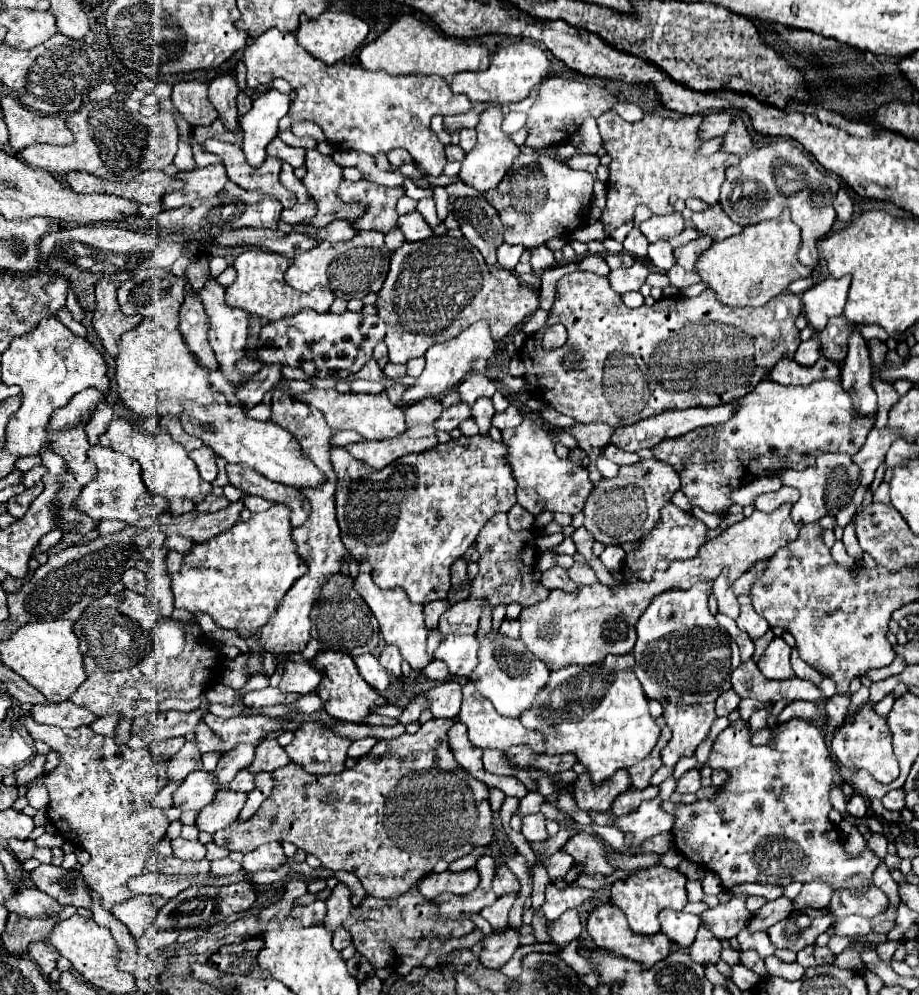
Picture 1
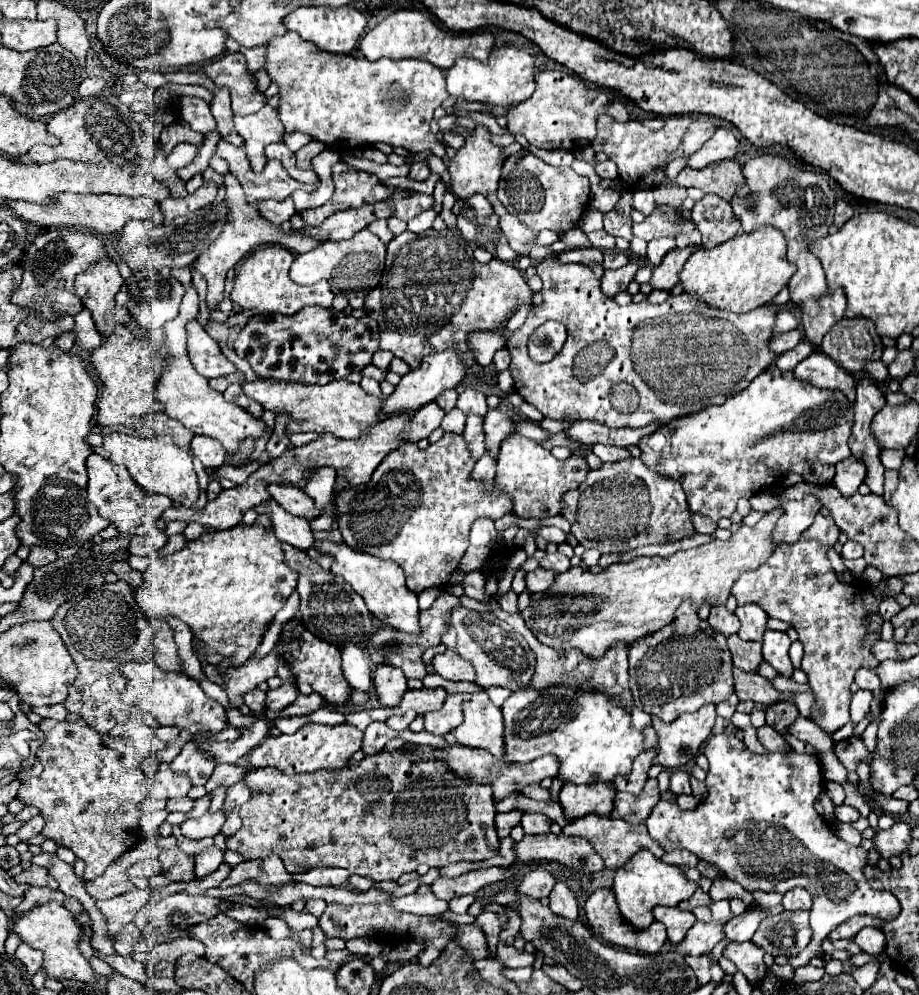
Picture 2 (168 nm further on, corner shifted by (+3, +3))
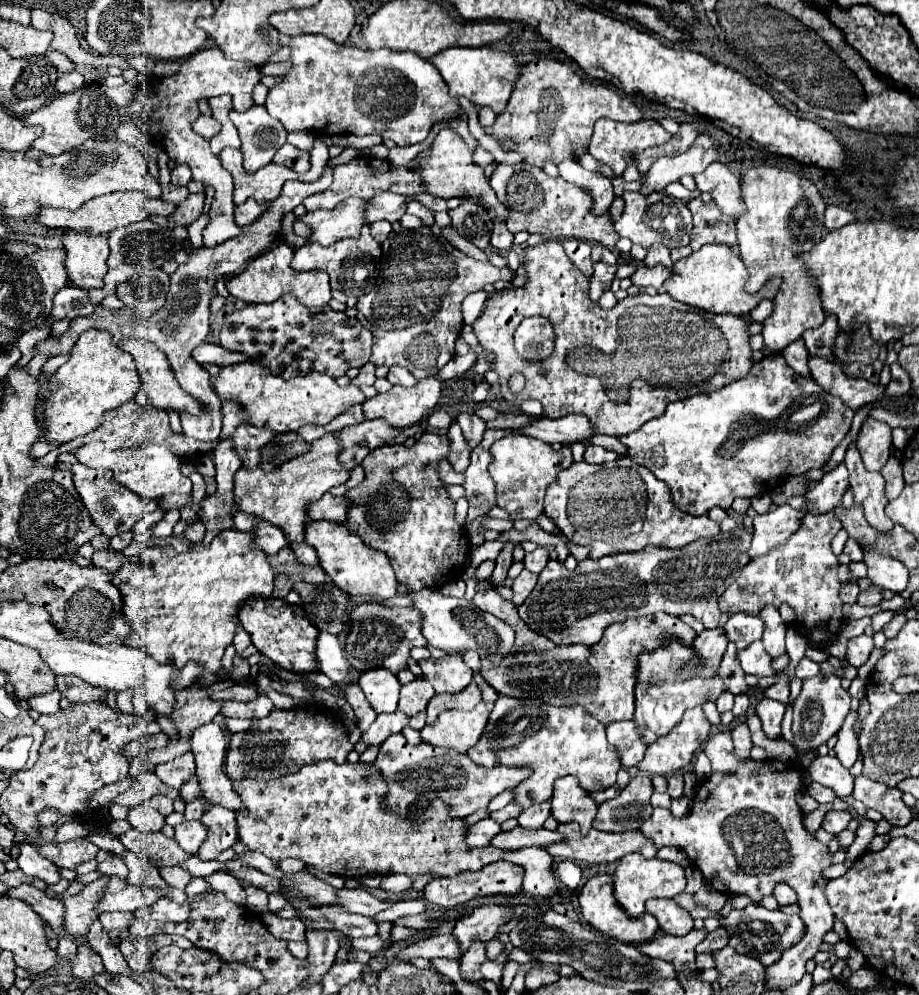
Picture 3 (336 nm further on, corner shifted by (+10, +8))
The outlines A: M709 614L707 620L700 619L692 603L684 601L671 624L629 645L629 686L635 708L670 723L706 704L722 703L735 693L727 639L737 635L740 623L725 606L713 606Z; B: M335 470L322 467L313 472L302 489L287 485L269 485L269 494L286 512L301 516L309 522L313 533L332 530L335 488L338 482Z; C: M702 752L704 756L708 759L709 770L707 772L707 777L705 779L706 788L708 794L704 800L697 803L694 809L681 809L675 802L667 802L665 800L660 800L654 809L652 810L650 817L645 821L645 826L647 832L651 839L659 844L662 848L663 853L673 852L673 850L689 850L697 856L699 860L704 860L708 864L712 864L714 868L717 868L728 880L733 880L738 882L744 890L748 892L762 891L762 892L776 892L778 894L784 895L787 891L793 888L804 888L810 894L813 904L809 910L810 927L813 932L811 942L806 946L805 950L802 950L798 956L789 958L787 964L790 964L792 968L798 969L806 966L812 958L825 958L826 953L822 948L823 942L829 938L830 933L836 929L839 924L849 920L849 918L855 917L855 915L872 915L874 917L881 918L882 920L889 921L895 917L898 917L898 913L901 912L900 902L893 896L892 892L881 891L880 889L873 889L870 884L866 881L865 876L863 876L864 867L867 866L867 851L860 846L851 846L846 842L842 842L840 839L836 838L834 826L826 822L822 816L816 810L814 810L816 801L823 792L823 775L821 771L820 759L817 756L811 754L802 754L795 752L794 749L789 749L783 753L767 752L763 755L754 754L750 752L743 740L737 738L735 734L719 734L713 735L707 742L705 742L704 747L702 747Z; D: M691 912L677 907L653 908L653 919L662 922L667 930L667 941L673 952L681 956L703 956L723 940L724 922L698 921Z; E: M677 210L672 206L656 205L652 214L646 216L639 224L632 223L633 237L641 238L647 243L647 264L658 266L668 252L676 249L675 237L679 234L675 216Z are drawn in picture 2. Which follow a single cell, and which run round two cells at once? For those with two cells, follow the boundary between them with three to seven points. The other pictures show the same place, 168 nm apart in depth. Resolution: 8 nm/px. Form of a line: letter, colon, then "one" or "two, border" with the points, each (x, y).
A: two, border (707, 620), (707, 623), (726, 639)
B: two, border (300, 489), (313, 499), (320, 510), (317, 517), (309, 523)
C: one
D: two, border (697, 920), (689, 928), (684, 938), (671, 946)
E: two, border (674, 238), (661, 236), (646, 242)

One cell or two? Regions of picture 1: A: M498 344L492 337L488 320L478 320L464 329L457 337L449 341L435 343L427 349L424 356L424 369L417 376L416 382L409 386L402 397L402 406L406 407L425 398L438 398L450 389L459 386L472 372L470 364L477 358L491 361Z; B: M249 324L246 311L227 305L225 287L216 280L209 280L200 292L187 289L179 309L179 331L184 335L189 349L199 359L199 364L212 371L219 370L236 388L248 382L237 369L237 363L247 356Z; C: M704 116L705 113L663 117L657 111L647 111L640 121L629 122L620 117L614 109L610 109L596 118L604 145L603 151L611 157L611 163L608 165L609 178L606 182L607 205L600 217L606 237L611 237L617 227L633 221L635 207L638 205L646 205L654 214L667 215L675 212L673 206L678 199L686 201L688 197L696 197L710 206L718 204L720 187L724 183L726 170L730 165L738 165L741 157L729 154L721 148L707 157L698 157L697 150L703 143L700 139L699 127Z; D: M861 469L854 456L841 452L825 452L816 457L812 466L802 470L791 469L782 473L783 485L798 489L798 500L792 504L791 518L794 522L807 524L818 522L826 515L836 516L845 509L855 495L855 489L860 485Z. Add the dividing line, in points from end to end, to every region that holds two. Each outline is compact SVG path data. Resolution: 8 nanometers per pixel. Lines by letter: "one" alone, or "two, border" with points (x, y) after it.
A: one
B: two, border (200, 292), (199, 298), (209, 320), (208, 340), (218, 369)
C: one
D: one

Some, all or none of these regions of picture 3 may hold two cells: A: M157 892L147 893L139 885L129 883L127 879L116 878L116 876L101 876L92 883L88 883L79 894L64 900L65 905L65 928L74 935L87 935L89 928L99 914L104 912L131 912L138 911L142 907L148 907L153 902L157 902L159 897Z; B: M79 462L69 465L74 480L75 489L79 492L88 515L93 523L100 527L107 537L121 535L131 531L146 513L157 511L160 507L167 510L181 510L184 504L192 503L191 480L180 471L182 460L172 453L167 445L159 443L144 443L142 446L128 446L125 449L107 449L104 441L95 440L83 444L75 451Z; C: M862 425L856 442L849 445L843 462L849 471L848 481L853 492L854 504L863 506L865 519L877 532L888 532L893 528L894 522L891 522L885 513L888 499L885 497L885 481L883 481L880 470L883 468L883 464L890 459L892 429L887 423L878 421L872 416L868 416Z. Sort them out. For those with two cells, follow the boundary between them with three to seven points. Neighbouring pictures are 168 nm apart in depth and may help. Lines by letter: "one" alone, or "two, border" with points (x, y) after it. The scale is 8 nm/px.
A: two, border (110, 878), (95, 907), (99, 913)
B: two, border (78, 462), (95, 468), (108, 468), (118, 482), (142, 496), (154, 499), (160, 506)
C: two, border (856, 442), (855, 445), (863, 464), (869, 470), (879, 471)

